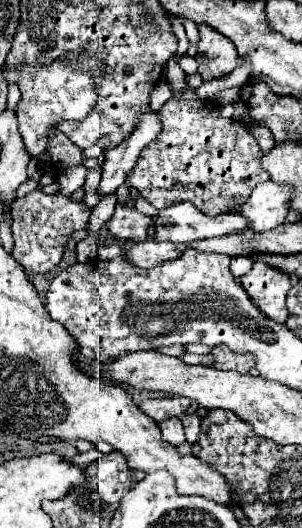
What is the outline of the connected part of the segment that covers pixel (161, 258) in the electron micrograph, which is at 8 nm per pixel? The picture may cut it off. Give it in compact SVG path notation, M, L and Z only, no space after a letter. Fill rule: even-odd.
M148 239L144 243L132 245L124 257L128 259L130 265L148 269L148 267L154 267L154 265L164 263L168 259L176 259L180 255L182 255L182 251L178 251L174 247L174 243L156 243L152 239Z

